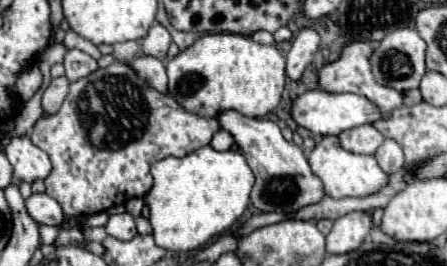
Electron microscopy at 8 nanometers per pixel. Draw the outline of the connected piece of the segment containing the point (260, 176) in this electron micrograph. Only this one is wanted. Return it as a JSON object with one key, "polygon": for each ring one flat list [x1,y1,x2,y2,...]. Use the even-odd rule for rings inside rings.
{"polygon":[[226,111,218,115,222,129,234,135,234,141,240,145,242,155,246,157,248,167,252,169,256,183,252,187,252,205,258,211,298,211,302,207,314,205,324,197,322,181,312,173,304,149,298,147,294,141,286,141,282,137,280,127,270,119,250,119,236,111]]}

